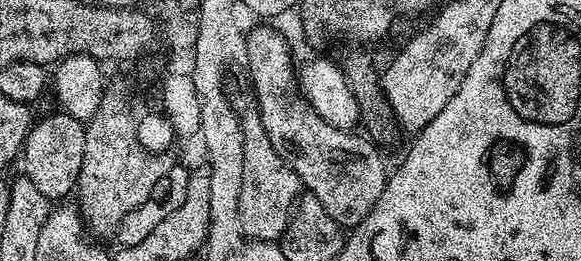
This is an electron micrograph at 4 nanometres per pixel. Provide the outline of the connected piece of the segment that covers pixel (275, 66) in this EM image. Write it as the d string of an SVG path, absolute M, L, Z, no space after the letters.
M270 26L256 27L254 31L246 34L246 50L244 66L250 69L250 82L254 85L254 98L258 101L256 113L264 124L264 132L268 136L270 146L276 148L280 160L284 160L284 164L288 164L288 168L296 172L308 193L316 200L320 200L320 204L324 204L324 212L328 212L332 220L336 220L343 228L360 225L368 216L368 212L376 208L376 200L380 200L386 187L388 169L386 170L385 162L378 155L379 147L373 142L374 147L368 139L361 138L358 132L354 132L349 135L349 138L351 137L349 150L346 147L347 131L331 129L320 117L315 117L314 127L310 127L309 120L300 111L290 107L290 97L296 94L296 63L294 64L290 46L280 31L273 30Z

